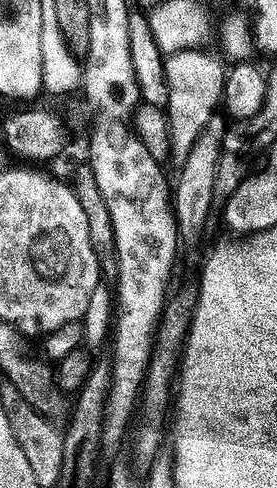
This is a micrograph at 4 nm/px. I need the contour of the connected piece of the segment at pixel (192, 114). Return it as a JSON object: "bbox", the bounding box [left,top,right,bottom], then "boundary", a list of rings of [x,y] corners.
{"bbox":[164,51,226,159],"boundary":[[[201,51],[171,54],[164,62],[165,79],[168,82],[167,119],[170,126],[170,149],[180,159],[187,158],[196,146],[197,139],[214,120],[216,104],[224,96],[226,67],[216,57]]]}

